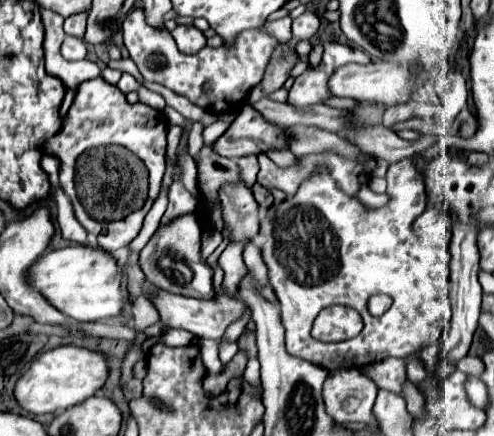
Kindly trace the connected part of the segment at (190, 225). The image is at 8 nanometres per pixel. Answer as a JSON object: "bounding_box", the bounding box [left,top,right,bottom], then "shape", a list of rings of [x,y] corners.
{"bounding_box":[139,214,213,298],"shape":[[[183,214],[169,220],[167,224],[161,224],[147,246],[141,250],[139,266],[151,284],[171,294],[213,298],[213,270],[203,264],[201,258],[201,224],[195,214]]]}

